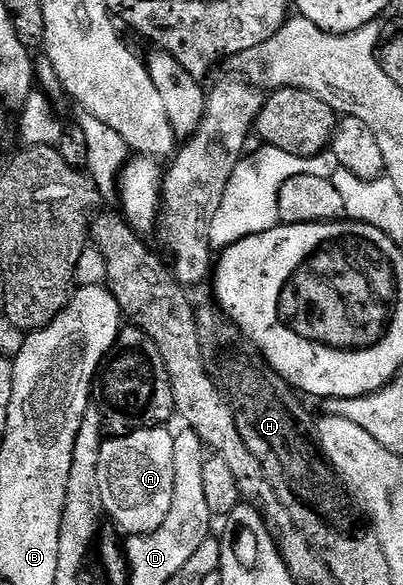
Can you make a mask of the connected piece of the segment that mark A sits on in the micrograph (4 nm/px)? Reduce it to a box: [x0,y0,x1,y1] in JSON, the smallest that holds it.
[97,428,175,535]

